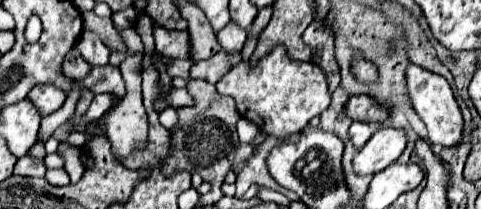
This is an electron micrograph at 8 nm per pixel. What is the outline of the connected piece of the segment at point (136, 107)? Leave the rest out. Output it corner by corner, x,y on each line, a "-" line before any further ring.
137,53
137,55
129,55
121,63
121,75
123,75
123,81
127,85
127,97
113,111
109,111
95,125
91,125
91,129
87,129
87,135
91,135
99,123
105,125
107,137
111,141
111,151
113,151
117,161
119,161
119,157
127,157
133,149
143,149
147,145
147,115
143,109
143,99
141,99
141,75
135,69
135,65
139,65
141,59
143,59
143,55

